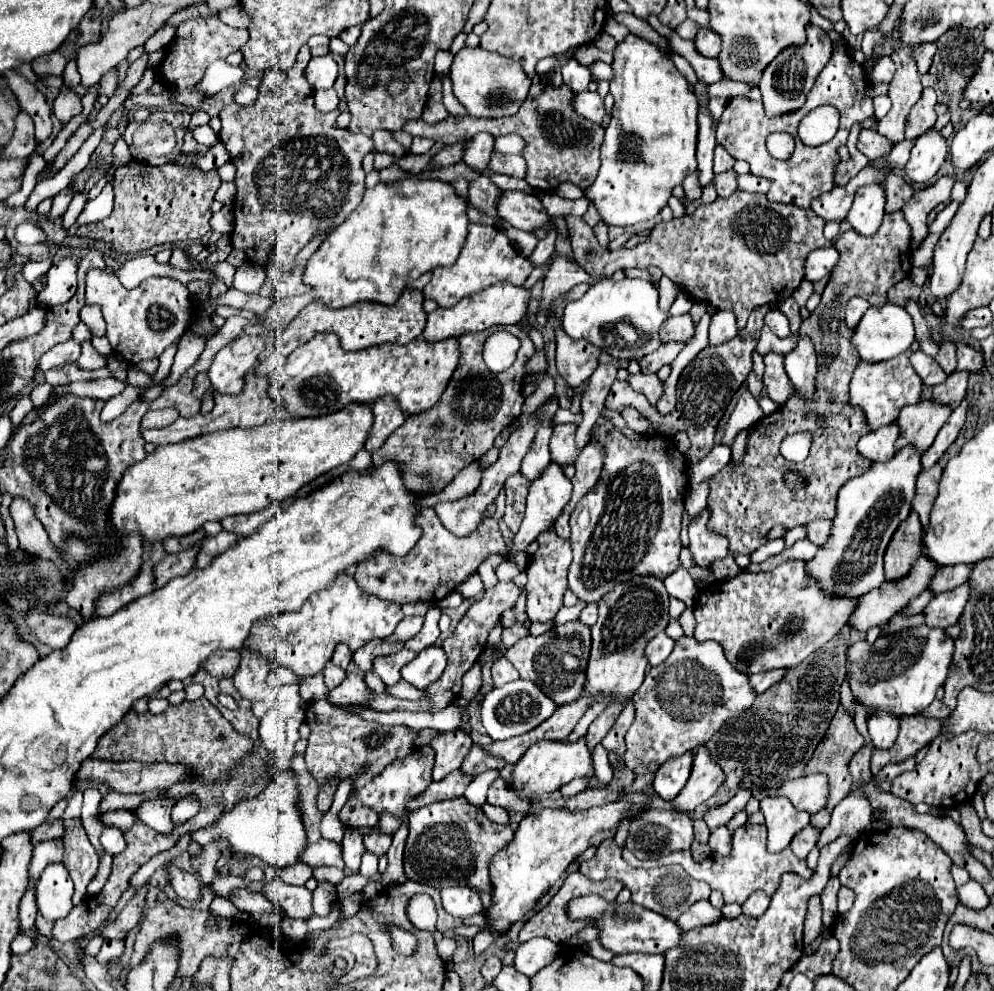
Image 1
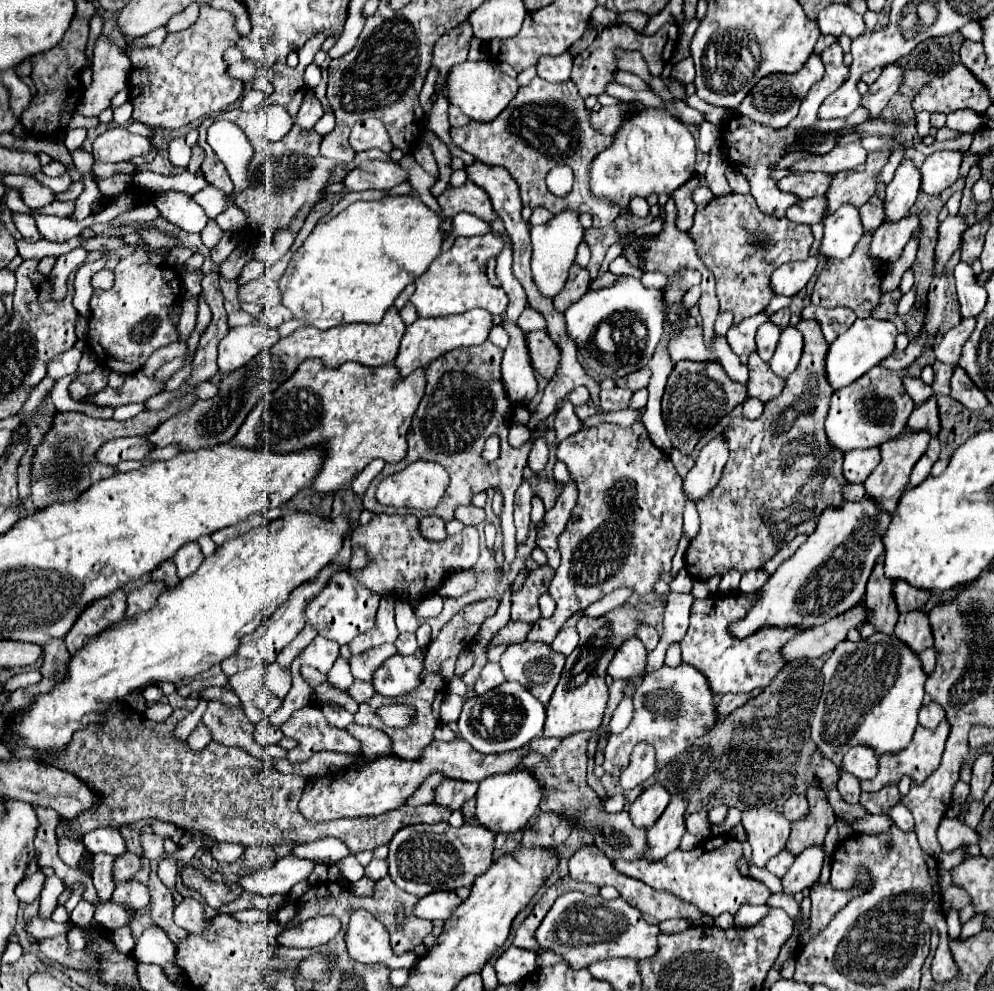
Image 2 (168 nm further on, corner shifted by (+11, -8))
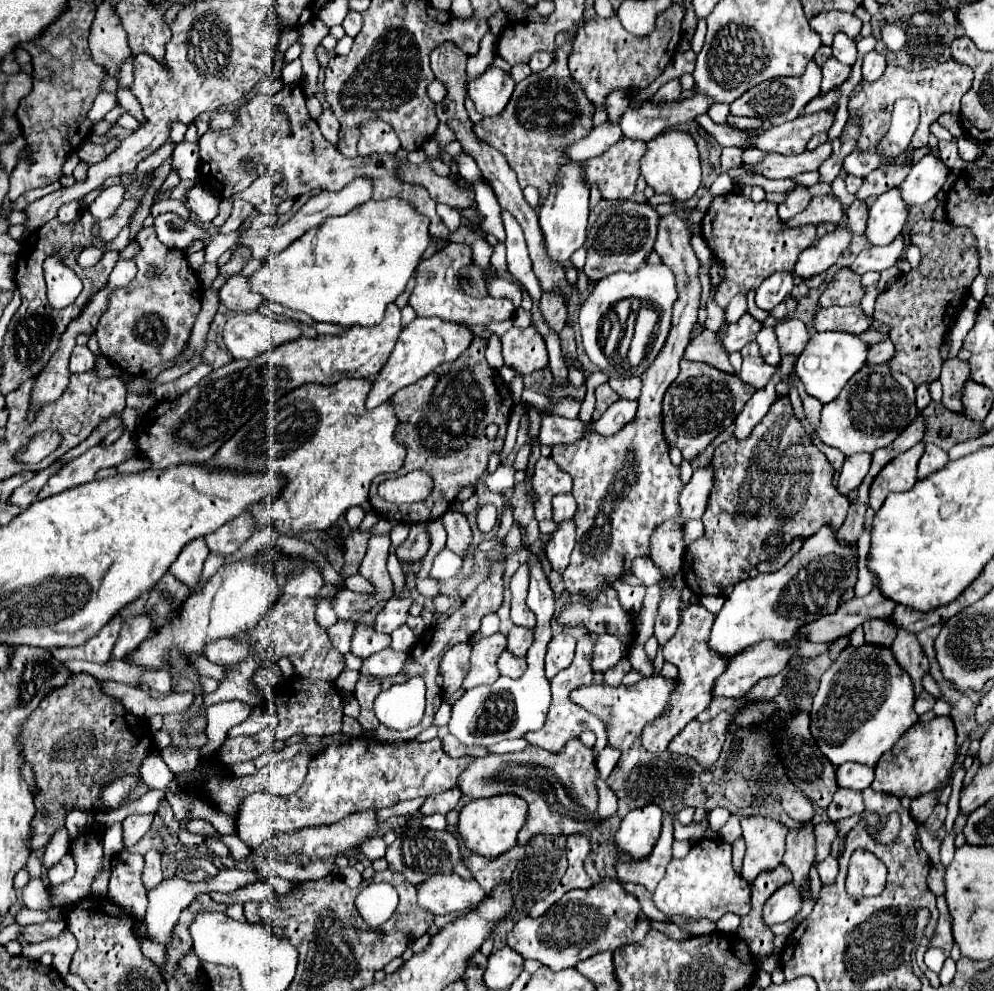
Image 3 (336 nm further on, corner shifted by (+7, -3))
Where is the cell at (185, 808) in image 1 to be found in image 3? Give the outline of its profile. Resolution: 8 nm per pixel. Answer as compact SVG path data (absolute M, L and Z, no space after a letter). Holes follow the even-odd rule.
M130 815L122 822L124 847L136 844L150 829L154 815Z

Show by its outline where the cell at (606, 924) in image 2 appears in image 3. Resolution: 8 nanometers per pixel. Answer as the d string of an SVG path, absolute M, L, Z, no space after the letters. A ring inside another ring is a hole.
M602 879L598 885L592 885L590 889L576 889L568 891L556 905L552 905L544 915L540 917L524 917L520 919L514 929L508 933L506 943L510 949L520 953L524 959L536 959L542 965L546 965L550 971L562 971L568 967L574 967L578 961L584 961L596 953L602 951L616 951L622 945L636 943L644 939L644 935L650 931L648 919L640 913L638 899L628 893L624 887L620 887L618 881Z

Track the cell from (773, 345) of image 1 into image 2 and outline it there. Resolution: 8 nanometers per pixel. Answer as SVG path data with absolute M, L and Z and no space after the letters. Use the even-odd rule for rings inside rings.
M760 312L756 316L750 316L748 320L742 320L738 326L732 326L726 334L728 344L732 346L734 354L738 356L750 356L752 352L756 352L756 342L754 342L754 334L756 328L760 324L764 324L770 316L766 312Z

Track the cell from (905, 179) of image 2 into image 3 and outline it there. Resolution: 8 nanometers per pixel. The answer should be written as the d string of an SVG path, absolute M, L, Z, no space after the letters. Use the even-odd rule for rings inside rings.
M896 187L886 191L870 207L866 239L870 241L870 245L892 243L902 233L906 217L908 217L908 207L904 207L900 191L896 191Z

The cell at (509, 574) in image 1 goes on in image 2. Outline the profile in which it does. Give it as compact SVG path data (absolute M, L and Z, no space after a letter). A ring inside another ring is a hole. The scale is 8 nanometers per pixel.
M486 340L480 346L452 350L446 356L440 356L440 360L434 360L428 364L426 394L420 402L420 406L412 418L412 426L408 430L408 454L400 462L384 466L384 470L370 482L362 502L364 502L366 510L372 510L376 514L380 514L380 512L408 514L410 512L418 518L422 518L426 514L436 514L436 516L444 516L444 520L452 520L456 508L472 506L472 498L478 492L482 492L486 488L500 488L500 492L504 496L502 514L500 514L502 528L504 528L504 558L506 558L506 564L510 566L516 558L516 526L514 526L514 518L512 518L512 510L514 510L512 502L514 502L516 486L520 486L520 476L526 466L532 444L526 442L520 448L512 448L508 444L508 428L512 424L514 410L512 410L512 404L508 404L508 396L502 386L502 376L500 376L502 356L504 356L504 350L494 346L490 340ZM492 434L500 436L502 454L496 462L486 464L482 460L480 452L484 448L484 442ZM414 460L434 460L434 462L442 464L446 468L446 472L450 474L450 484L448 484L446 494L440 500L440 504L428 512L380 506L380 502L376 500L378 484L388 474L404 470Z

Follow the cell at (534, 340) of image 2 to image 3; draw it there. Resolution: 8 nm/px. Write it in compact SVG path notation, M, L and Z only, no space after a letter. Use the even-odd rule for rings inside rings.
M510 327L504 337L500 337L500 341L504 363L520 375L528 375L548 365L546 345L542 341L542 335L534 327Z

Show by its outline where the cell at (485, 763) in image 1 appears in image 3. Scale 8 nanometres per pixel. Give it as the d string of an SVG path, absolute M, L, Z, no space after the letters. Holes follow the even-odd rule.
M456 787L444 791L444 793L438 793L438 795L430 795L430 797L426 797L424 805L420 807L420 813L422 815L434 815L434 813L446 815L448 811L452 811L456 807L460 797L462 795L460 795L460 791L456 791Z

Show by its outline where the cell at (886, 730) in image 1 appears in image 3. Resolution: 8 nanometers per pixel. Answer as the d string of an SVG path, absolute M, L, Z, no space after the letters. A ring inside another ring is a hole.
M844 763L836 769L836 783L842 789L864 791L866 787L870 787L872 779L874 779L874 769L858 763Z

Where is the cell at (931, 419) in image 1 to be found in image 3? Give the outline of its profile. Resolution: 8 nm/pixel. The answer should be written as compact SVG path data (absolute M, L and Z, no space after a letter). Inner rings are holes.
M918 443L916 447L900 455L900 459L888 463L888 467L880 471L880 475L876 475L870 491L870 507L874 511L882 507L888 493L912 489L912 485L916 483L916 467L922 453L924 453L924 443Z

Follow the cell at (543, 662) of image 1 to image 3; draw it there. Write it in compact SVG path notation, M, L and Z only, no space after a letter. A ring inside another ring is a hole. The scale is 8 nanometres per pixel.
M504 651L496 665L498 665L498 673L500 675L506 675L510 679L518 679L524 673L526 659L516 659L514 655L508 655L508 651Z

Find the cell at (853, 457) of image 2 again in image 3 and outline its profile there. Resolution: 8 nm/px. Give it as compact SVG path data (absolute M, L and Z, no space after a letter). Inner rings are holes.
M864 453L846 457L842 473L840 473L840 479L838 479L838 491L840 491L840 495L848 495L852 489L856 489L862 483L862 479L868 473L870 459L872 457L864 455Z

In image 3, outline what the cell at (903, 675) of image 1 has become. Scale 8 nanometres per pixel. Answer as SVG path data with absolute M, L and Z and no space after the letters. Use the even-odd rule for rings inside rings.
M868 643L858 649L846 647L840 653L840 659L822 675L810 711L812 737L834 767L848 761L874 767L880 755L914 723L918 723L918 715L914 713L912 681L896 667L890 649Z

